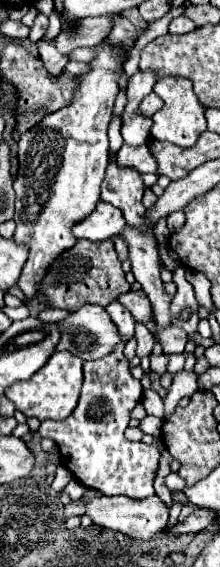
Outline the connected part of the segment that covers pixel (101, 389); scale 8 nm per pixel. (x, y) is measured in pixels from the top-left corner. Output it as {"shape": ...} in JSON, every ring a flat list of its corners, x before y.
{"shape":[[112,301,106,311,110,313,112,321,116,321,120,333,124,333,124,341,108,357,84,362,84,387,80,393,78,407,70,417,62,421,42,421,38,433,40,437,50,437,56,441,60,455,64,457,60,459,62,465,84,487,98,489,104,495,128,495,140,499,154,493,152,483,156,477,160,451,156,445,132,443,124,437,130,411,142,399,142,385,130,375,128,361,122,353,124,343,134,335,136,321,120,301]]}

